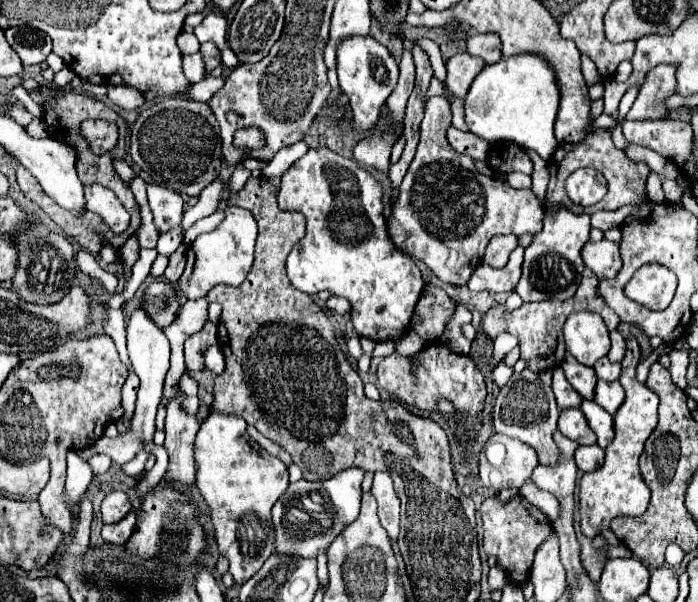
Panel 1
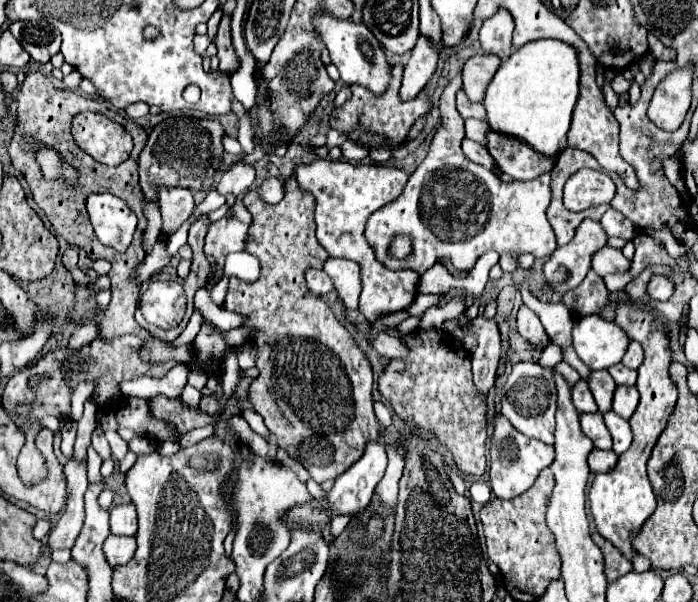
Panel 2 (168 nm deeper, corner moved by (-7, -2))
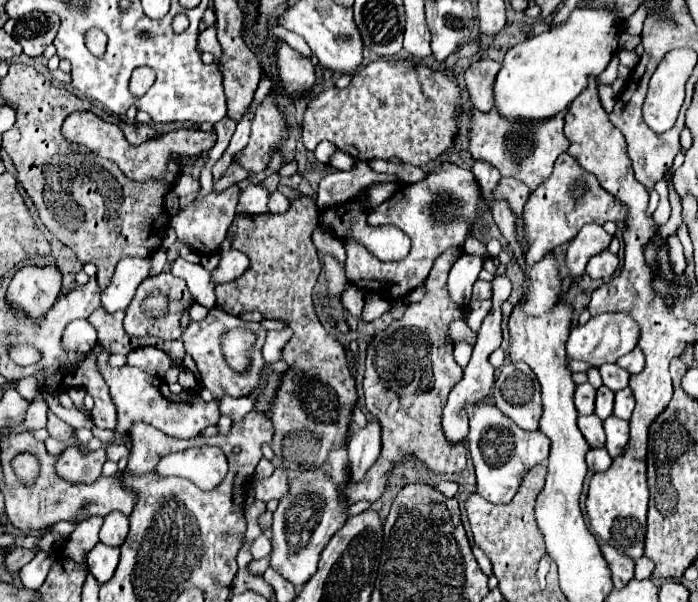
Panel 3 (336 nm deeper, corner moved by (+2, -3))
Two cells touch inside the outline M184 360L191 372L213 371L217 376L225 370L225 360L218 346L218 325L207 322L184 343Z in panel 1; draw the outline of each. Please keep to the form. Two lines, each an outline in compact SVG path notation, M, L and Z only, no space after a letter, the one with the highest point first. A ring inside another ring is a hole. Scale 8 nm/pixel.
M207 322L199 332L191 334L184 343L184 360L191 372L204 372L204 353L210 345L218 344L218 325Z
M218 344L210 345L204 353L204 359L207 370L213 371L217 376L225 370L224 355Z

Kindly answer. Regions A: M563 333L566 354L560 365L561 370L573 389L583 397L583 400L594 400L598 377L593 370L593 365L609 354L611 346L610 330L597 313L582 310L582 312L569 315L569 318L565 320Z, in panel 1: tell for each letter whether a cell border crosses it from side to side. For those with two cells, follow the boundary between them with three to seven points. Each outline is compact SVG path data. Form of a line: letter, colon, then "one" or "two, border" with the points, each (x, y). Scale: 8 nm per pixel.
A: two, border (566, 352), (583, 364), (592, 366)

